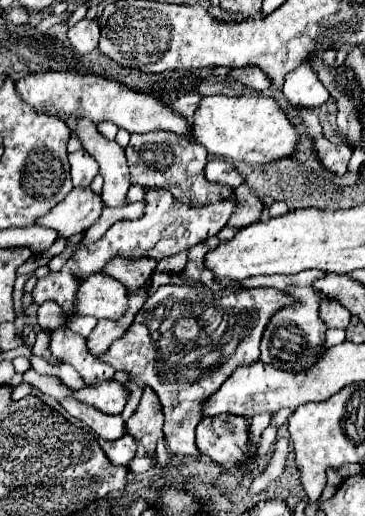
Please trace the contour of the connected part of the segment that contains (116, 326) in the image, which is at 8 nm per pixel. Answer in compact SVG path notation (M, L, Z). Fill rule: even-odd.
M145 285L139 293L131 293L131 291L129 291L129 301L131 301L131 305L129 305L127 313L125 313L119 321L99 321L99 323L97 323L97 327L93 329L93 333L87 337L87 349L89 349L89 353L91 353L93 357L99 357L99 355L107 353L109 345L111 345L113 341L121 339L123 333L127 333L127 329L131 327L137 311L143 307L143 303L145 303L145 299L147 299L147 289L149 289L149 285Z

